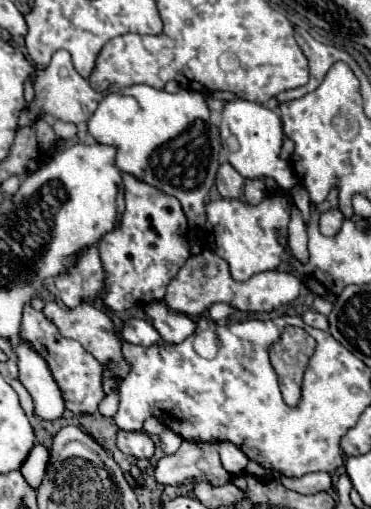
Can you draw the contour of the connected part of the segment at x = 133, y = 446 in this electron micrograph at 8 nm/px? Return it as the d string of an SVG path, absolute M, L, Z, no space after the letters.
M119 432L117 446L135 458L149 458L153 456L153 440L145 432Z

